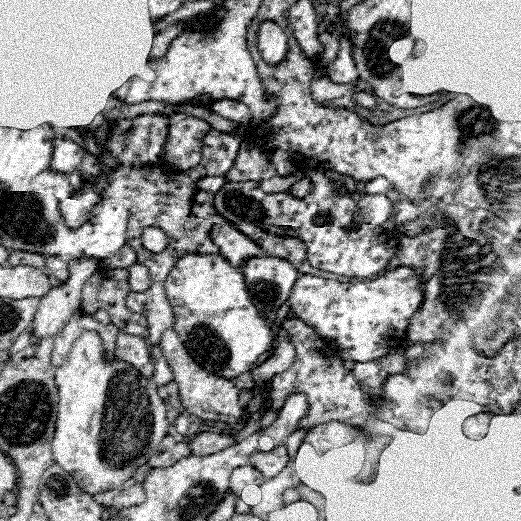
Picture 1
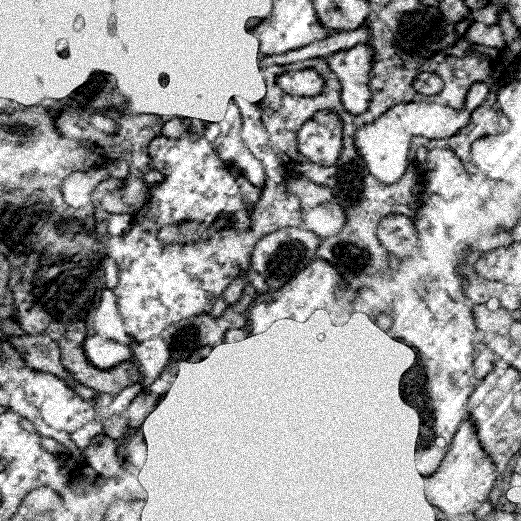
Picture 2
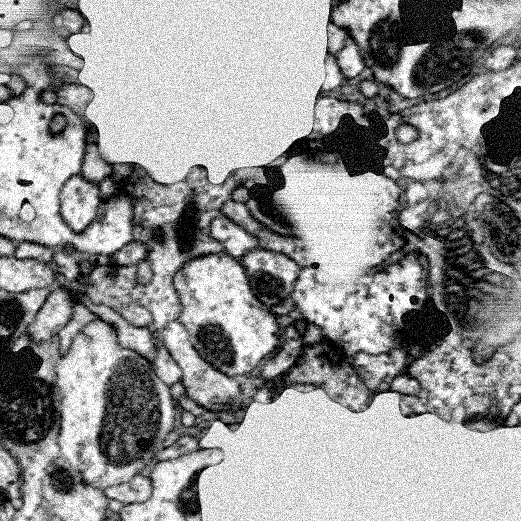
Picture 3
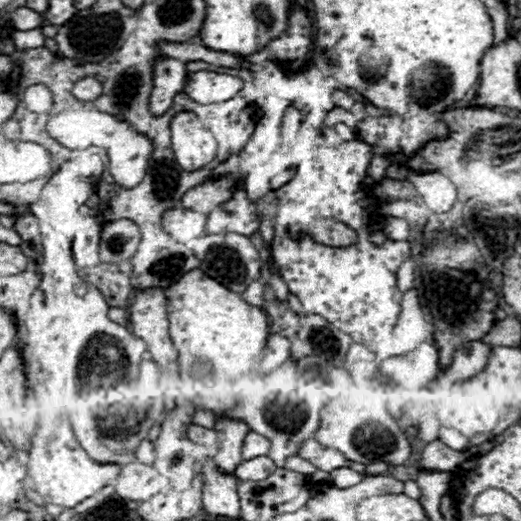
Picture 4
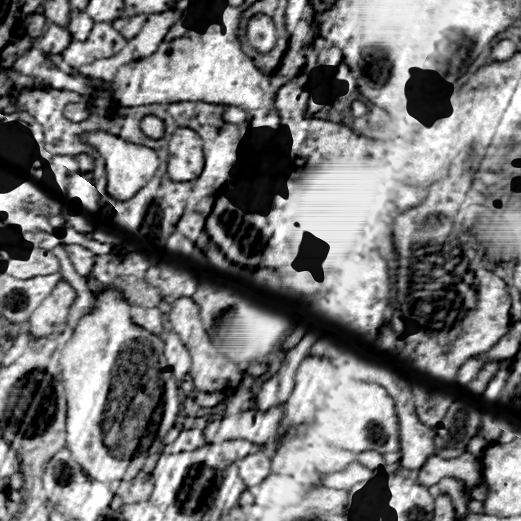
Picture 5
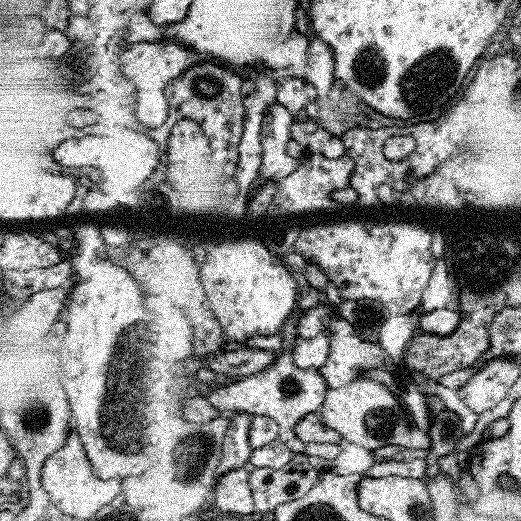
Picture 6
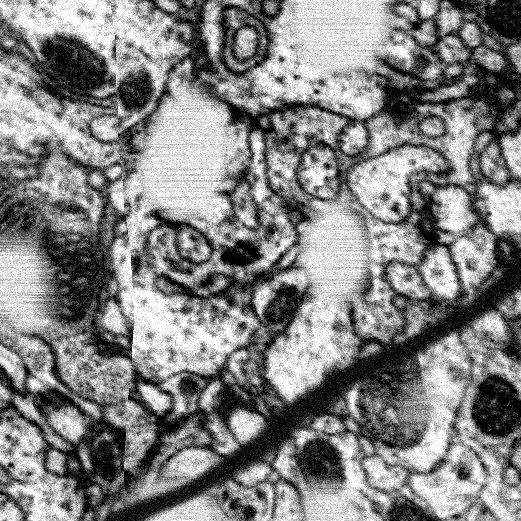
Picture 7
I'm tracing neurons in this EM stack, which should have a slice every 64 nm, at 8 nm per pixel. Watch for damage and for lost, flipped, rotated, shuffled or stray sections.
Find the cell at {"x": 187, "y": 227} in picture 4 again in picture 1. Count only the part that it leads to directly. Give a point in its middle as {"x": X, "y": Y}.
{"x": 235, "y": 246}

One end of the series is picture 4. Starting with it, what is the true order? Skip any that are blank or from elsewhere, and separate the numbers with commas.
4, 2, 6, 7, 5, 3, 1

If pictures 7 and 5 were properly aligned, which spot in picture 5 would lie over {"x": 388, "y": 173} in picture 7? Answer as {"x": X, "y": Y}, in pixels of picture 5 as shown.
{"x": 119, "y": 154}

